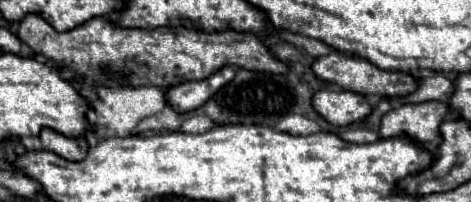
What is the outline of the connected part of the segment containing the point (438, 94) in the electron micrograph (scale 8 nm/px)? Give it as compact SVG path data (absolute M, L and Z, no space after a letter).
M430 76L430 78L422 78L420 80L420 88L402 98L402 102L426 102L426 100L440 100L440 102L448 102L454 94L454 82L446 76Z

